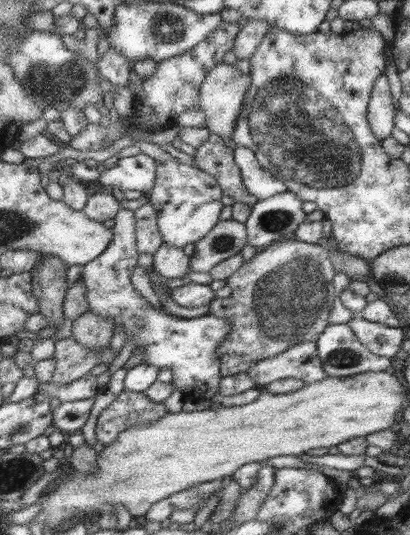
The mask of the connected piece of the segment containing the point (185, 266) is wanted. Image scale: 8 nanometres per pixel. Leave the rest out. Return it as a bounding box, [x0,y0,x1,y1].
[152,244,189,278]

